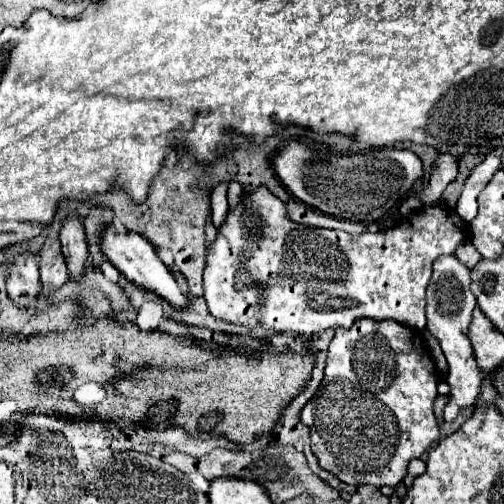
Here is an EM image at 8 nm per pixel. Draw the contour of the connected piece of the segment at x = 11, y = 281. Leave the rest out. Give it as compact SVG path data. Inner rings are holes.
M30 253L18 255L18 261L10 267L10 277L6 281L8 295L16 307L28 309L40 295L40 273L38 259Z

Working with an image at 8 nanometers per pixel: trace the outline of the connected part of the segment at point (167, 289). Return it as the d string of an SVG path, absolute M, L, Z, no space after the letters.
M108 227L102 231L100 235L100 245L102 245L102 253L114 263L114 267L136 287L150 291L158 297L162 297L166 303L170 303L174 309L186 309L190 305L188 297L182 293L182 289L178 287L174 275L170 273L170 269L160 261L154 245L150 245L142 235L138 233L124 233L118 235L114 227Z

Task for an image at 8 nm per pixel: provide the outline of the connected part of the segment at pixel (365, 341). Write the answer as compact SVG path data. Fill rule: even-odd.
M356 321L348 331L336 329L328 347L324 379L314 397L302 407L300 421L310 429L310 447L318 465L348 485L396 487L410 459L422 457L438 441L432 403L438 395L438 375L422 333L396 321Z

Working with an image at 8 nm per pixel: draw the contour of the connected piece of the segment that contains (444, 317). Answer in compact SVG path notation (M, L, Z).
M440 257L434 263L434 273L428 285L428 323L426 331L438 339L442 353L448 361L448 403L444 407L444 419L454 421L464 407L476 407L480 403L480 387L486 375L480 371L476 363L476 355L472 351L472 343L468 339L468 327L472 321L472 309L476 307L476 297L470 291L470 269L460 263L456 257Z

